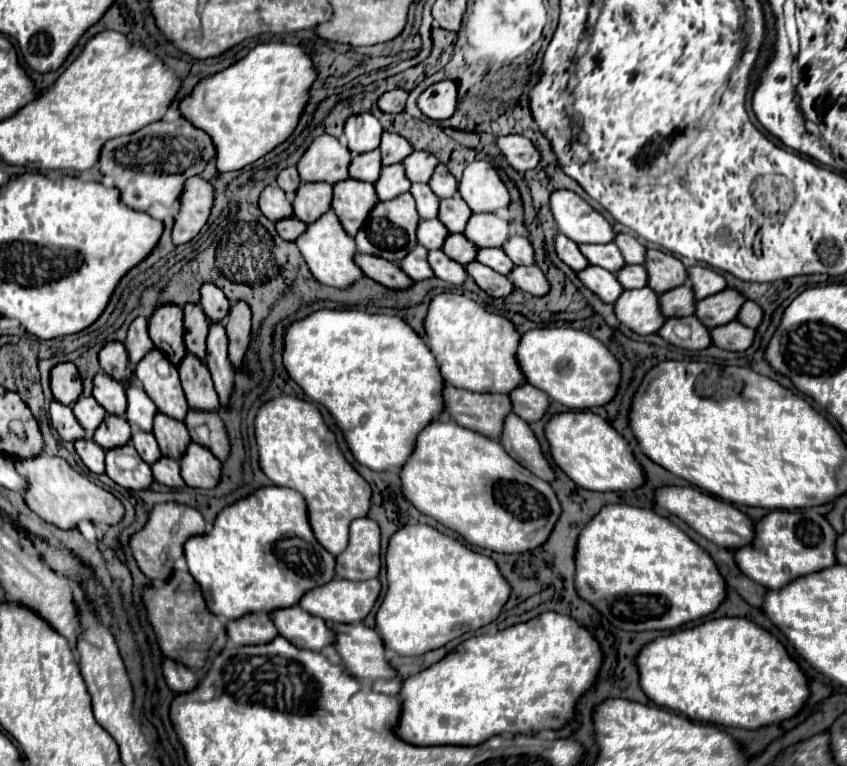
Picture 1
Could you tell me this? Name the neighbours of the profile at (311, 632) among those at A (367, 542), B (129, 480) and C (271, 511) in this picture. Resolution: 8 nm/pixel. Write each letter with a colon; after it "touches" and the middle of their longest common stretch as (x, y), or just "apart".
A: apart
B: apart
C: touches (285, 607)

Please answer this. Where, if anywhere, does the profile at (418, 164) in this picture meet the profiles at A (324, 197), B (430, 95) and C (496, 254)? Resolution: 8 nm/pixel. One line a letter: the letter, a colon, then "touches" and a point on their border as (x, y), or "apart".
A: apart
B: apart
C: apart

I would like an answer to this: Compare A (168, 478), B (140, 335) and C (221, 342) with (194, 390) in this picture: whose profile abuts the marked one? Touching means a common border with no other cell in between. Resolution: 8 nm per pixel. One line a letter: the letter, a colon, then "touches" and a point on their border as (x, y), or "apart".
A: apart
B: apart
C: touches (213, 384)

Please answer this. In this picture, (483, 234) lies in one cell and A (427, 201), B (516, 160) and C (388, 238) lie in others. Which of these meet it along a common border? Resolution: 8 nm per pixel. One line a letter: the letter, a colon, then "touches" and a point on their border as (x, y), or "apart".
A: apart
B: apart
C: apart

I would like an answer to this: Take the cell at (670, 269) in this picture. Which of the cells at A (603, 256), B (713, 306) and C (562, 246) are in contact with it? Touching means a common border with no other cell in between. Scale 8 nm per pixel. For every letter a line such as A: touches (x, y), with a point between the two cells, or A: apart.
A: apart
B: apart
C: apart

